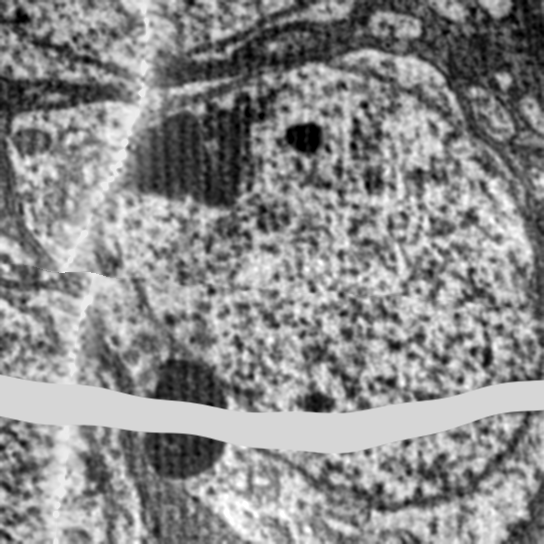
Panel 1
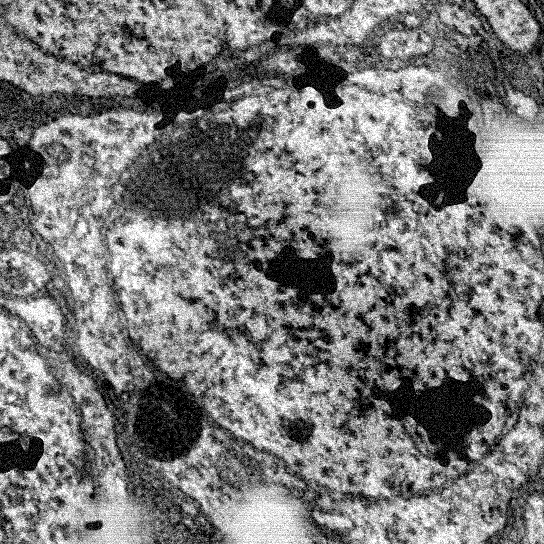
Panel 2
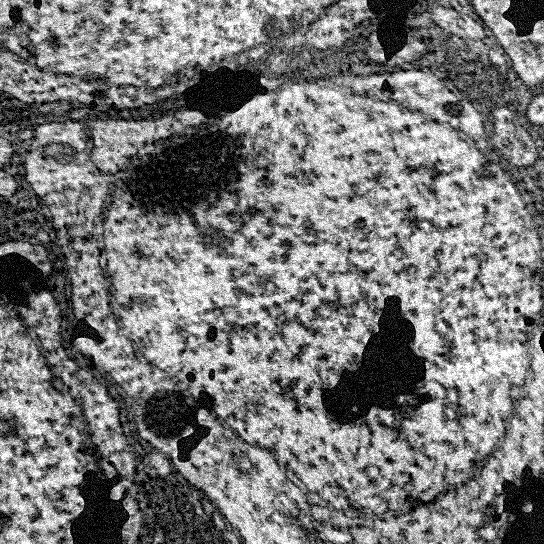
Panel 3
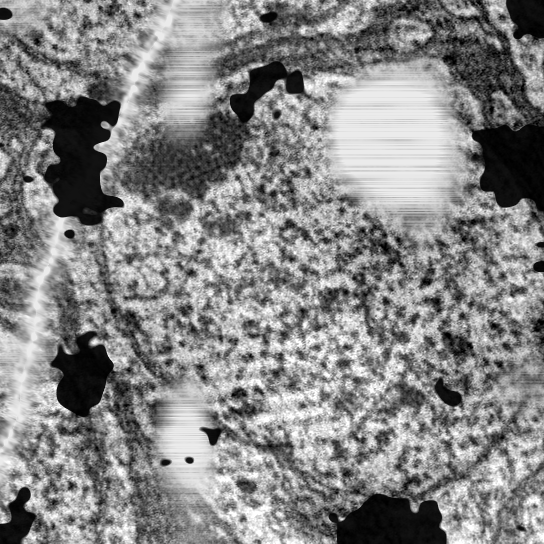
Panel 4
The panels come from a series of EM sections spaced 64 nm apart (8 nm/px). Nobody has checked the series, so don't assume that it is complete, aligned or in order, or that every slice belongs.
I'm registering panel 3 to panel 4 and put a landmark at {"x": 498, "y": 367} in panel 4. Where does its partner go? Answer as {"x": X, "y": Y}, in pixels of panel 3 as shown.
{"x": 484, "y": 373}

